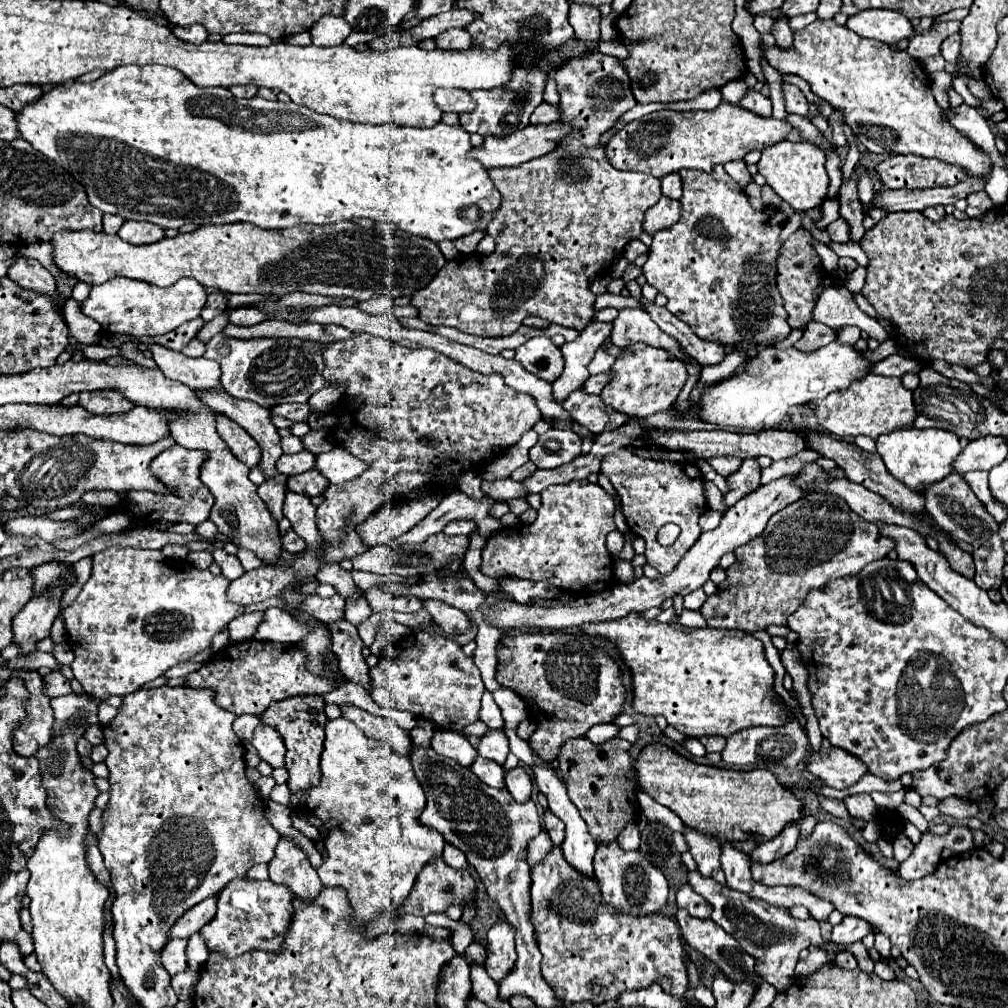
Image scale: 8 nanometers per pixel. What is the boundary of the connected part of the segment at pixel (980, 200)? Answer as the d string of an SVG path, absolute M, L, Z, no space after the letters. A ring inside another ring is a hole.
M986 191L972 193L972 195L968 195L968 197L966 197L966 201L968 201L968 205L978 207L982 213L986 213L986 211L990 211L990 209L994 207L994 203L992 203L992 199L988 197L988 193L986 193Z

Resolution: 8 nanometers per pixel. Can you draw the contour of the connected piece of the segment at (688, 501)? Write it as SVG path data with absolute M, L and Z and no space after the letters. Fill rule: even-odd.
M620 449L602 459L600 473L604 473L618 491L630 531L646 541L648 565L652 565L660 575L668 575L668 571L674 571L684 553L700 537L698 517L708 509L702 495L702 477L698 467L694 463L668 463L668 461L642 459L626 449ZM666 523L676 523L682 529L676 543L670 547L662 547L656 541L658 529Z

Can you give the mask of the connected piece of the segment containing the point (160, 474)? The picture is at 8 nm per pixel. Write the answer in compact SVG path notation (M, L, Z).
M172 445L172 449L168 447L150 463L152 475L156 475L166 485L168 491L166 493L124 493L120 509L128 513L134 523L140 521L140 525L152 525L156 521L170 521L170 523L186 521L186 523L198 525L206 521L214 505L212 493L200 481L200 467L206 457L208 457L206 451L186 449L178 445Z

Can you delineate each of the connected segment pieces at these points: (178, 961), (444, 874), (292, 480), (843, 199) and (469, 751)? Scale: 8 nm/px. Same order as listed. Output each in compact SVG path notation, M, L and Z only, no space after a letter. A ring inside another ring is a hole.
M172 939L166 943L164 951L162 951L162 965L170 975L176 975L180 971L184 971L186 965L186 939Z
M442 857L438 859L432 859L418 875L410 895L408 895L408 901L404 901L404 907L402 911L404 913L410 913L410 915L420 915L420 917L426 917L430 913L444 913L452 903L456 905L464 905L466 901L470 901L472 897L476 895L476 883L472 879L472 875L468 871L458 871L458 869L452 869L448 867Z
M312 469L308 473L300 473L294 477L288 477L288 489L306 497L314 497L314 495L322 495L326 491L326 487L330 485L328 479L324 479L324 475L320 475L320 471Z
M854 175L848 181L844 181L840 187L840 217L850 225L850 241L858 243L866 229L862 227L864 211L862 211L862 205L858 201Z
M438 729L432 737L432 749L438 753L438 755L444 755L448 759L454 759L456 763L464 765L464 767L470 767L476 759L476 749L468 743L468 739L460 733L454 733L454 731L442 731Z

